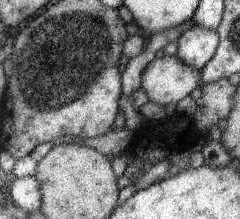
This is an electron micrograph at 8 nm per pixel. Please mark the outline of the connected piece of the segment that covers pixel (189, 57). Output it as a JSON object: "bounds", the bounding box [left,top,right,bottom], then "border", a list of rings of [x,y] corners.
{"bounds":[176,25,219,71],"border":[[[192,25],[177,37],[176,57],[198,71],[216,52],[219,33],[212,28]]]}

